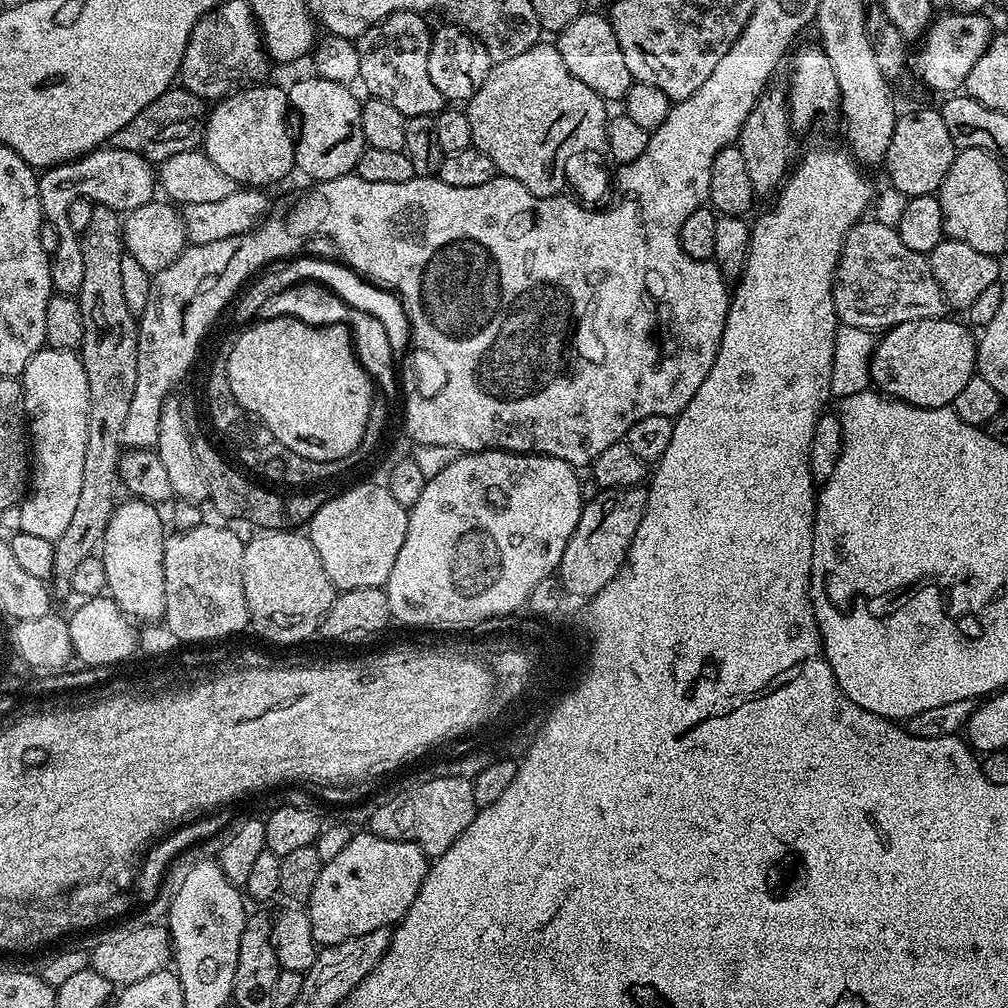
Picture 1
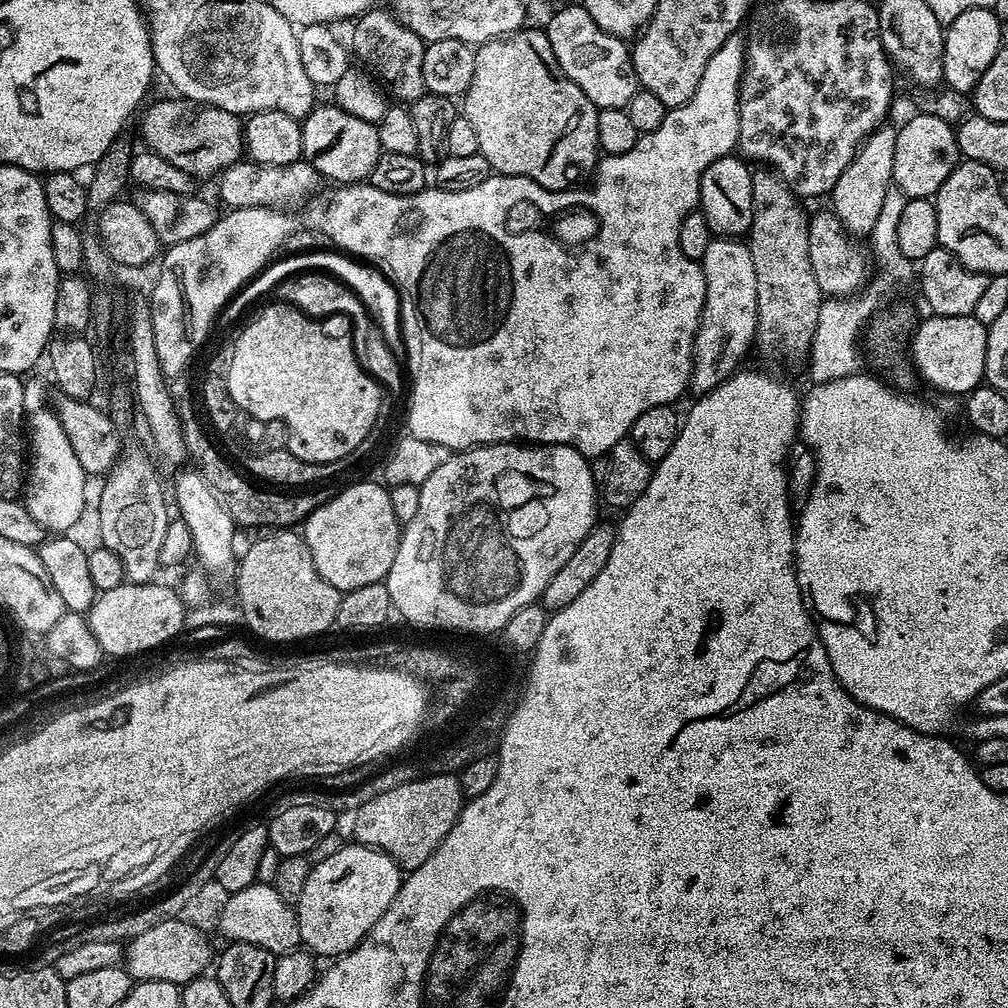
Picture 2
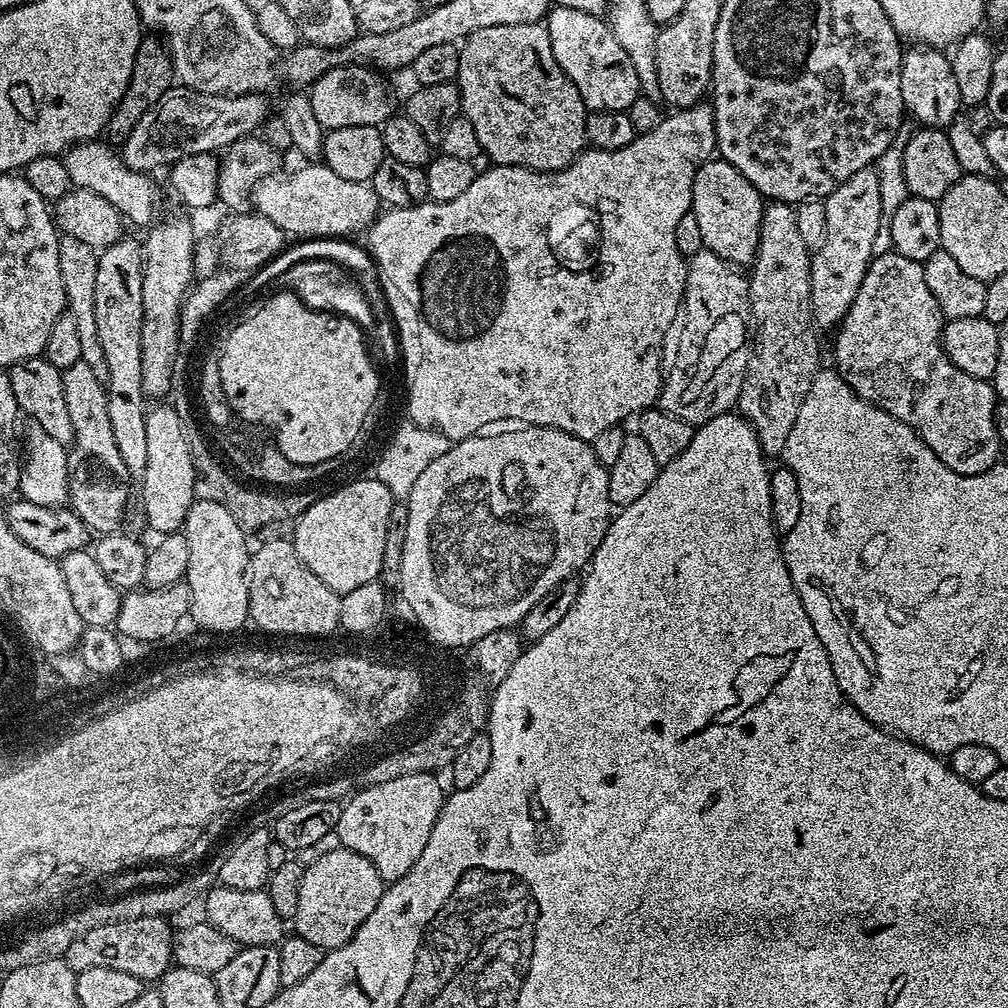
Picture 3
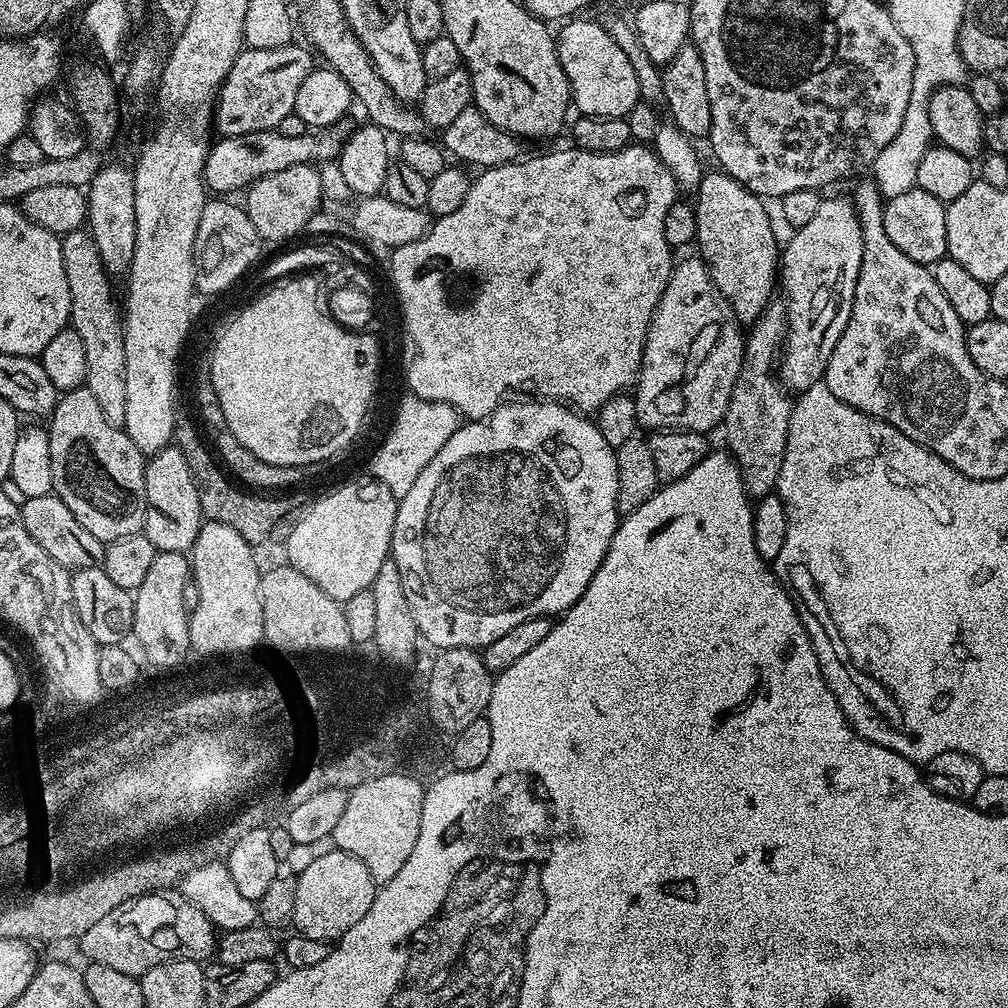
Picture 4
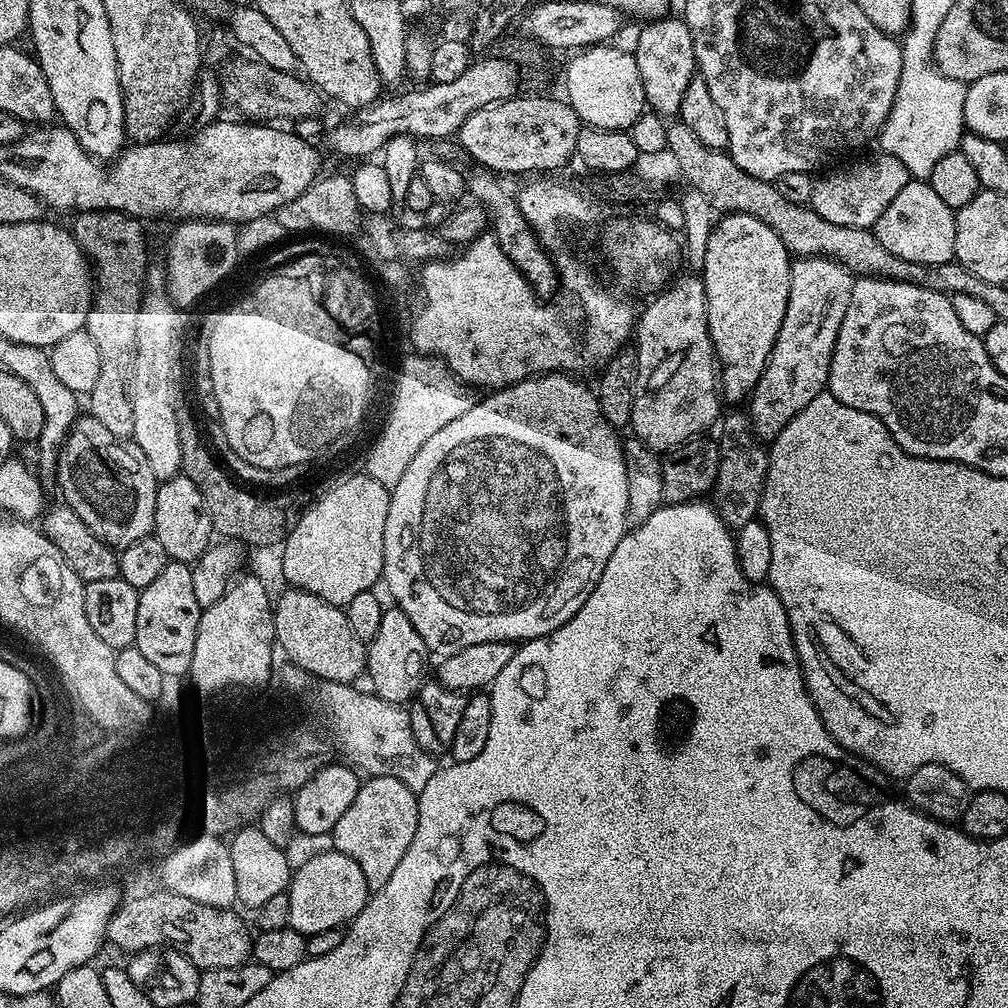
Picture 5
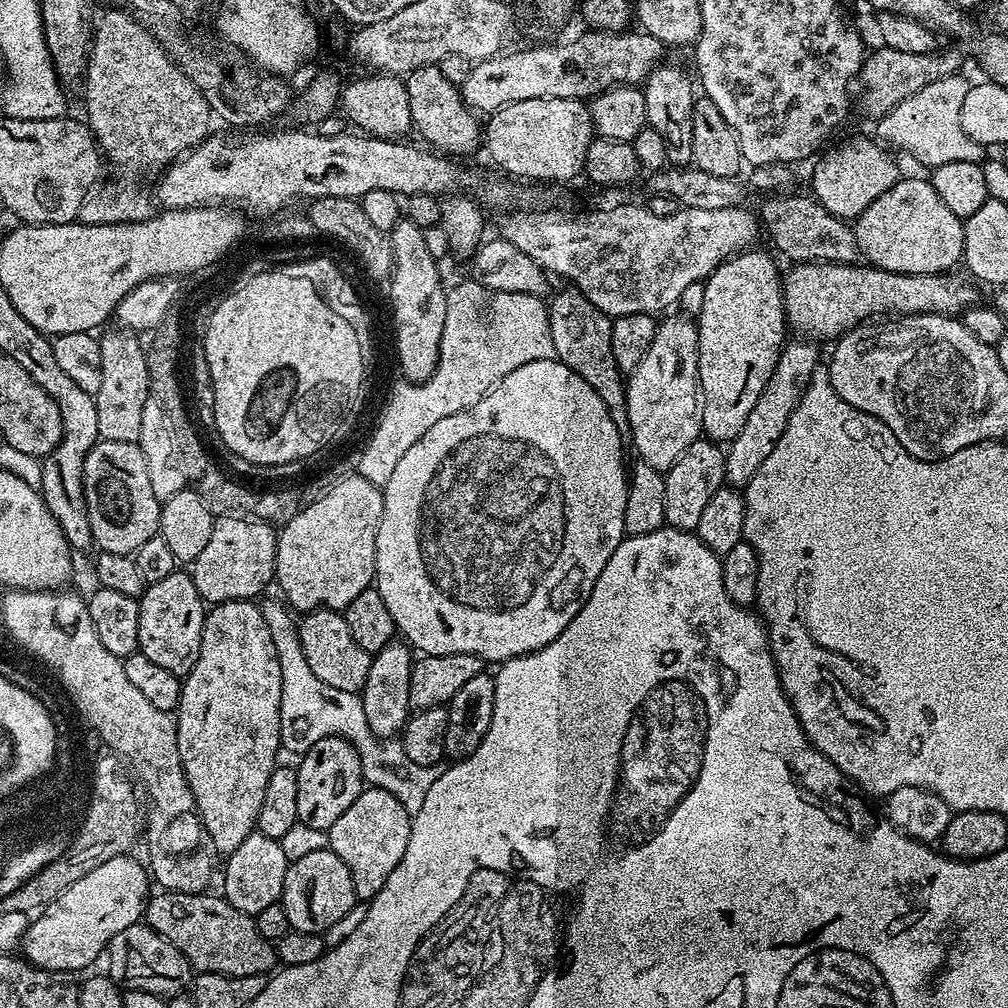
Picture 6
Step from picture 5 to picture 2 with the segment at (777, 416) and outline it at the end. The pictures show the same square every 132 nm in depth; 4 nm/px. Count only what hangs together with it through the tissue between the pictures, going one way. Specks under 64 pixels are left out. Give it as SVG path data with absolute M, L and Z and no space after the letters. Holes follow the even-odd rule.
M885 122L879 128L875 128L864 143L856 151L856 157L842 170L842 178L830 193L831 211L835 212L844 224L844 229L853 237L871 237L874 230L874 222L878 222L878 214L882 214L882 202L886 194L894 185L894 142L896 141L896 128L891 123Z

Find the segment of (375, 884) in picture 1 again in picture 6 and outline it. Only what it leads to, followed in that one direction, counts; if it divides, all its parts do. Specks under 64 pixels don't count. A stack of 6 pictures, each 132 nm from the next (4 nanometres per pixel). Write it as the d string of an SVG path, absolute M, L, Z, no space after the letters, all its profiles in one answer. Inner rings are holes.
M326 847L289 863L282 903L291 931L323 934L327 928L334 926L334 922L342 919L358 901L354 882L350 882L350 870L346 870L346 862L342 862L338 854Z

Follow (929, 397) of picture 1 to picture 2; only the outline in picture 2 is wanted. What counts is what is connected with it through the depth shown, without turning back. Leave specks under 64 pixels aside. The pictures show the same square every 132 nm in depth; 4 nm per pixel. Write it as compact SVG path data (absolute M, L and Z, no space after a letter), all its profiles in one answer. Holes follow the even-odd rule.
M929 315L927 319L915 325L910 337L910 356L916 359L921 374L944 392L967 394L981 387L988 349L987 327L974 315Z

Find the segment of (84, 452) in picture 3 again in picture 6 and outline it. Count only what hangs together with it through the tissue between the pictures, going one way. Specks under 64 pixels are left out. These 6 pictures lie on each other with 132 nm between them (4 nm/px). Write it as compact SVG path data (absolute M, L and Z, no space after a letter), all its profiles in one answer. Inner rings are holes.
M97 440L90 454L86 454L84 459L84 497L86 510L90 514L92 542L100 552L132 556L148 539L154 538L159 533L162 501L150 487L150 474L146 470L146 458L139 443Z

